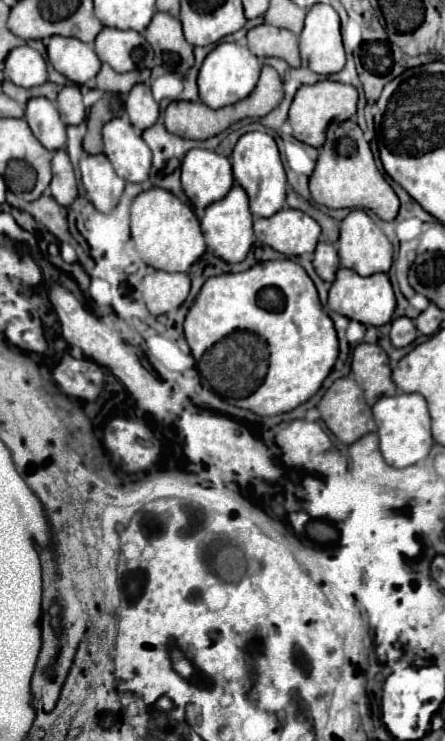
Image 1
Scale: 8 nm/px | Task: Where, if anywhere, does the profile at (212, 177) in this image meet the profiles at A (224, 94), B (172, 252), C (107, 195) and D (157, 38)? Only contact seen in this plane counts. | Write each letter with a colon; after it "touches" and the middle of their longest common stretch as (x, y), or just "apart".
A: apart
B: touches (191, 207)
C: apart
D: apart

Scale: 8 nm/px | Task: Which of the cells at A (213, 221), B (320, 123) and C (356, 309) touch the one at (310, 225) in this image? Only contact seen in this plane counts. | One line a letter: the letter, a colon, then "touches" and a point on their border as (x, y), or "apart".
A: touches (252, 229)
B: apart
C: apart

